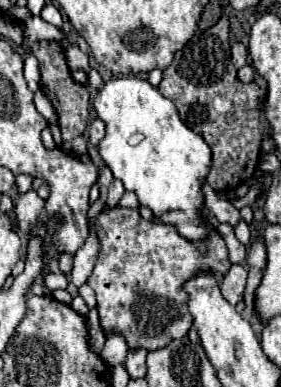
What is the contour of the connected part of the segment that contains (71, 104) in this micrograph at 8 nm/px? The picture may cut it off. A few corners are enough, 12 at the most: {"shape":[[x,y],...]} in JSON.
{"shape":[[59,42],[33,44],[41,90],[63,142],[83,134],[89,90],[73,80]]}

